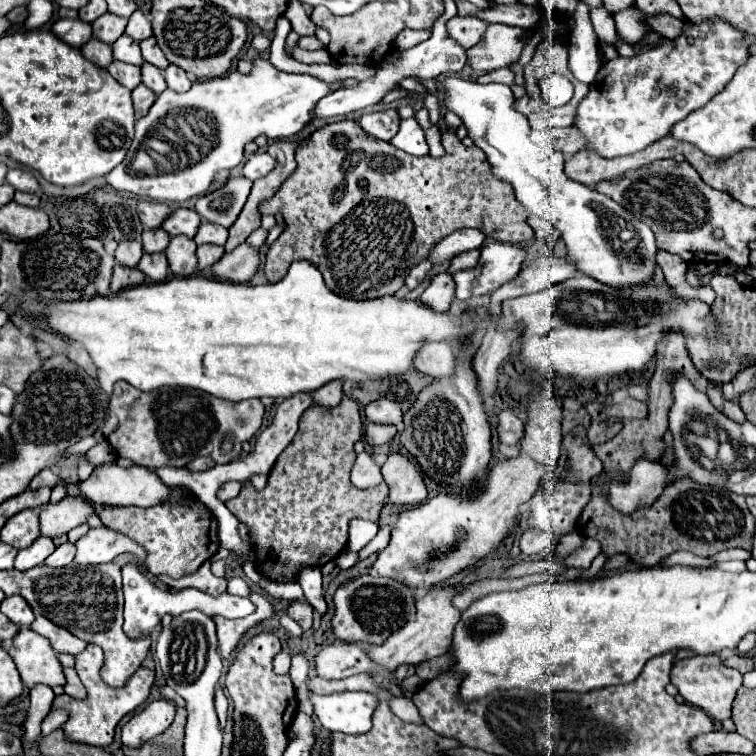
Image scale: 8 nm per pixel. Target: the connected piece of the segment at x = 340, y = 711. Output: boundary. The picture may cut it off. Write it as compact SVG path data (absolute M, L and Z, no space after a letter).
M310 692L310 702L320 724L332 732L364 734L370 730L376 698L368 692L340 692L318 696Z

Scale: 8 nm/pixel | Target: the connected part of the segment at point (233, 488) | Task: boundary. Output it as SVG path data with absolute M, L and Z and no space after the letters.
M226 482L226 484L218 490L218 498L220 498L222 502L228 502L228 500L232 500L232 498L236 498L236 496L240 494L240 488L242 488L240 482Z

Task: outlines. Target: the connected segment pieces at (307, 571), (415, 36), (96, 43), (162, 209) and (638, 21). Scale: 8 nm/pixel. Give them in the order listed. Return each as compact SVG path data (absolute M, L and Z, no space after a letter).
M318 566L302 568L302 570L300 570L298 584L302 586L308 602L310 602L320 614L324 614L324 612L326 612L326 602L324 602L324 598L322 598L322 572L320 572L320 568L318 568Z
M402 30L396 36L396 50L408 50L426 38L430 38L430 30Z
M96 38L88 40L88 42L80 48L80 52L82 52L84 58L88 58L92 64L104 66L104 68L114 60L114 58L112 58L112 46L106 44L106 42L100 42L100 40L96 40Z
M152 200L138 202L138 216L140 216L140 222L144 224L144 228L160 228L170 212L172 210L168 204L160 204L160 202L152 202Z
M630 6L628 10L616 12L614 20L616 20L616 32L624 40L628 40L632 44L642 40L646 30L644 30L644 14L642 14L642 10L638 6Z

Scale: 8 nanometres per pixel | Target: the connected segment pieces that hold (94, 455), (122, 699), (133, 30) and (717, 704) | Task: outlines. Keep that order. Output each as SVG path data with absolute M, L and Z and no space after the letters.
M98 442L94 448L88 450L88 458L94 466L116 460L116 452L112 450L112 446L108 446L108 442Z
M90 644L86 650L84 650L84 664L76 664L76 672L80 676L80 680L84 682L84 688L88 692L88 696L84 700L78 700L78 698L72 698L68 694L60 694L54 698L52 702L52 710L54 708L60 708L60 710L66 710L68 712L68 720L66 724L62 726L64 730L64 736L70 740L70 742L78 742L78 744L88 744L88 746L98 746L98 748L104 748L112 742L114 738L114 730L116 730L116 724L132 710L136 710L150 694L150 688L154 684L154 670L148 670L148 668L138 668L132 678L128 678L128 682L120 688L112 688L108 686L102 678L100 678L100 668L104 664L104 654L100 650L100 646L96 644Z
M136 10L136 12L130 16L130 20L128 20L126 34L128 34L130 38L134 38L136 42L142 42L144 38L150 38L150 36L152 36L150 20L148 20L140 10Z
M712 654L692 656L692 658L684 658L684 660L674 662L672 672L670 672L670 680L688 704L704 710L710 718L714 718L718 722L730 718L732 700L734 700L738 688L742 686L742 674L734 668L724 666L722 660L718 656L712 656Z

